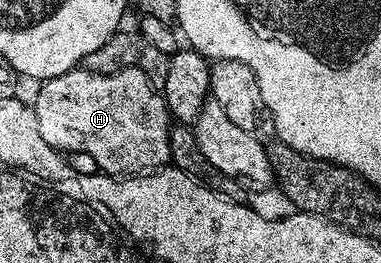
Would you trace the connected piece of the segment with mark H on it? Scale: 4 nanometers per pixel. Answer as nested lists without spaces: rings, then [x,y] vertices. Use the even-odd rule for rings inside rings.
[[[76,69],[61,77],[53,77],[42,84],[35,95],[33,110],[41,137],[56,151],[89,153],[97,161],[100,172],[112,177],[134,177],[151,173],[172,162],[171,128],[173,116],[167,100],[149,81],[141,69],[125,69],[112,75],[98,75],[86,69]]]

